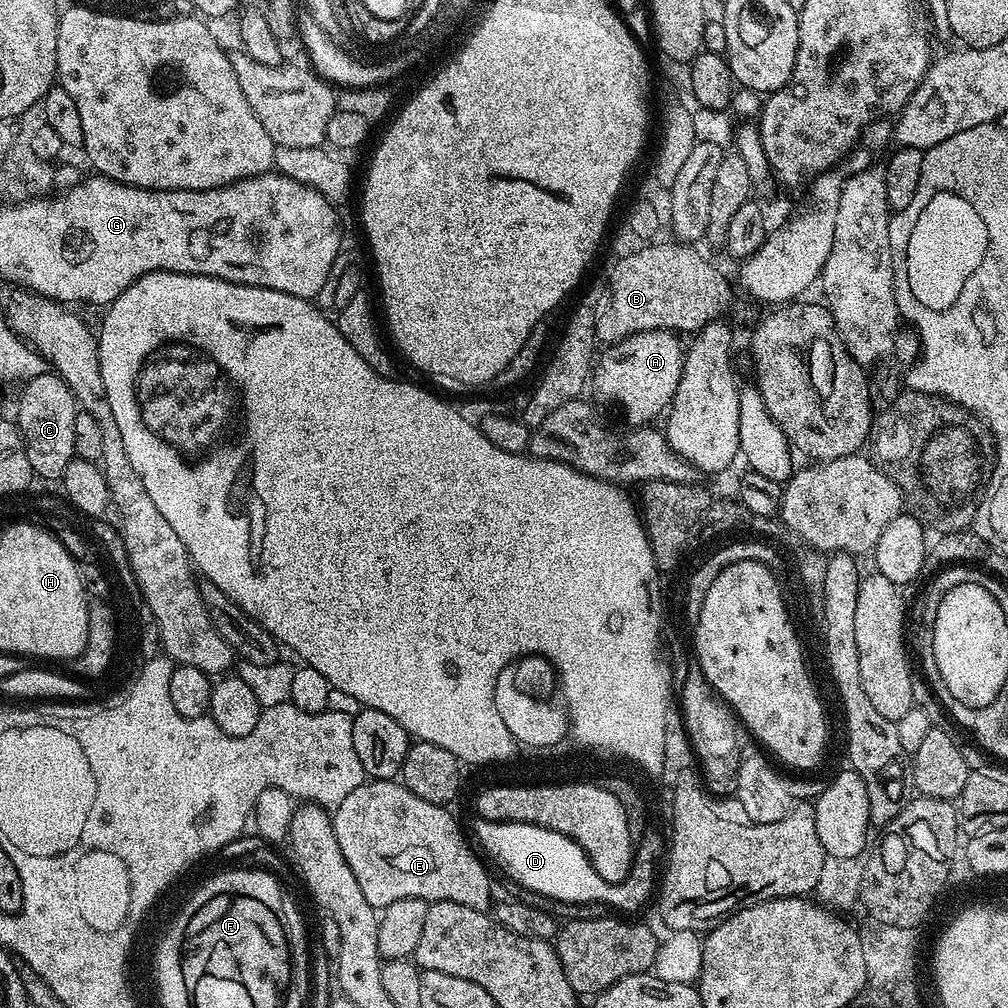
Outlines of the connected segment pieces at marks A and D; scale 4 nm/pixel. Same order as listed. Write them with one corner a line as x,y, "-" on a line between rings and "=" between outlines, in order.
657,330
654,332
635,332
632,336
619,341
615,346
607,349
610,354
610,367
616,371
617,377
624,378
624,390
622,389
622,405
628,411
629,425
648,426
656,419
667,413
674,394
678,390
678,382
682,378
684,369
685,349
680,348
681,337
671,330
=
473,819
472,828
476,831
475,843
482,849
483,855
489,861
493,860
510,879
516,884
521,884
521,889
537,892
543,896
550,898
558,898
559,900
569,900
570,902
602,902
611,906
613,909
621,908
621,913
632,914
635,908
640,908
648,900
648,895
653,895
654,889
658,884
658,868
656,872
656,863
662,860
662,844
660,848
660,836
654,830
648,830
639,843
635,845
634,855
632,858
632,869
628,872
628,876
620,884
611,884
606,882
606,878
602,878
594,870
594,866
588,861
588,855
584,849
580,848
570,838
566,838
562,834
552,832
548,828
540,828
536,824
503,824
500,820
481,820

